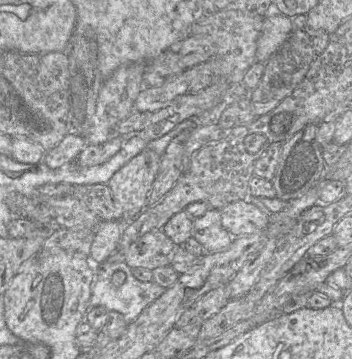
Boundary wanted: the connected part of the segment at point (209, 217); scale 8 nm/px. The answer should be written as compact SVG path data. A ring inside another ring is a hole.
M209 209L204 215L194 218L192 237L210 253L228 249L233 240L222 225L219 209Z

